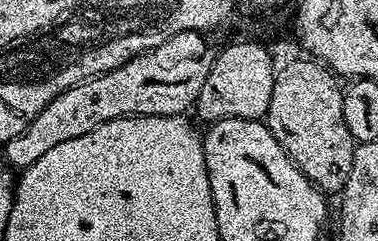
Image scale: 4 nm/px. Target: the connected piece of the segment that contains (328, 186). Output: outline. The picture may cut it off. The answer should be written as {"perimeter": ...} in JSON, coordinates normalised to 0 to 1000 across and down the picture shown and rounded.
{"perimeter":[[[828,245],[799,249],[810,253],[767,253],[749,286],[743,274],[728,299],[720,411],[709,427],[709,461],[698,498],[720,544],[720,560],[730,560],[730,593],[751,610],[751,627],[767,647],[772,676],[794,693],[799,722],[854,801],[894,809],[921,759],[921,710],[931,710],[942,598],[937,568],[921,544],[921,510],[910,510],[910,427],[905,423],[910,369],[897,324],[860,270]]]}

